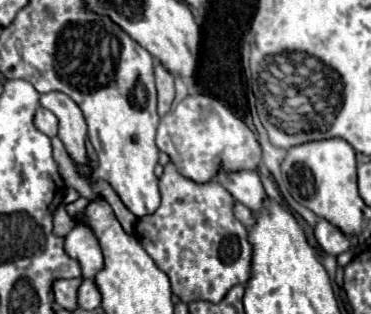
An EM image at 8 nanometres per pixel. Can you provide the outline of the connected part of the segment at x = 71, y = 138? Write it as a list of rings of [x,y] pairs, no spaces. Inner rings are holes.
[[[51,91],[51,93],[41,95],[41,107],[49,109],[51,113],[57,115],[59,139],[65,143],[69,155],[79,165],[81,173],[89,177],[91,169],[87,167],[87,151],[85,151],[87,125],[85,125],[85,117],[83,117],[79,105],[71,97],[67,97],[65,93]]]

